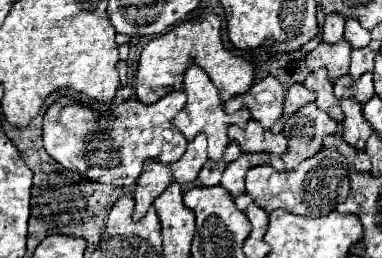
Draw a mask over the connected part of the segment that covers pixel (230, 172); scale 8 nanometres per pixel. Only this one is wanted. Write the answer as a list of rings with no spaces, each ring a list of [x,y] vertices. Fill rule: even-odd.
[[[261,152],[261,154],[241,154],[235,162],[229,162],[223,170],[223,178],[221,178],[221,186],[225,190],[229,190],[233,196],[243,192],[245,186],[245,172],[249,170],[249,166],[257,166],[257,164],[269,164],[277,170],[285,170],[281,158],[277,154],[269,154],[269,152]]]

